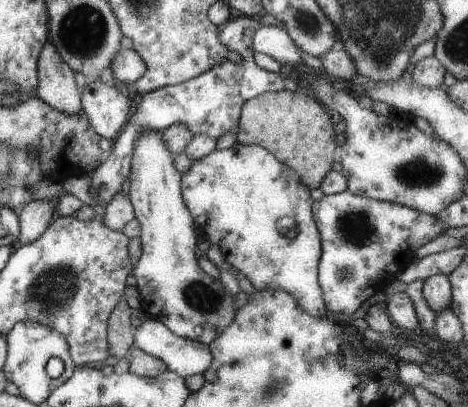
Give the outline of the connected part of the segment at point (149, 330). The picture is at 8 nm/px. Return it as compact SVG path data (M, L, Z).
M153 318L135 329L132 347L160 359L182 378L202 374L212 358L207 345L175 335Z

